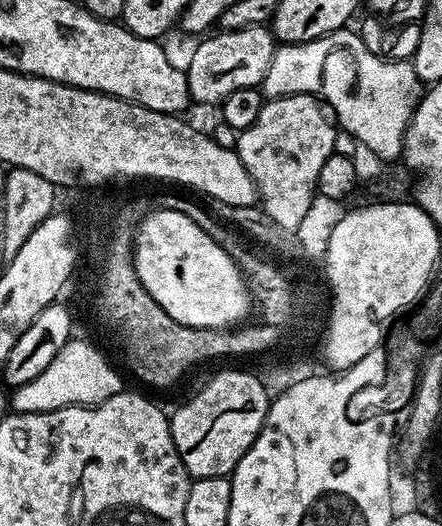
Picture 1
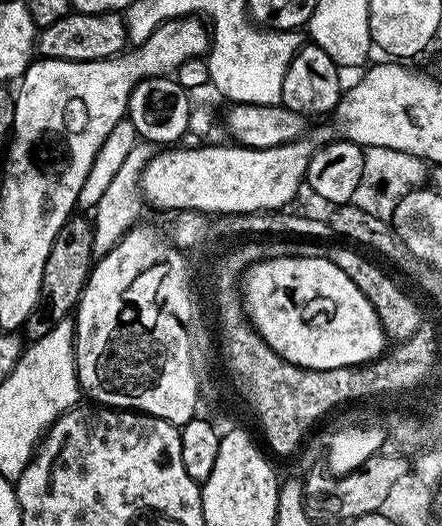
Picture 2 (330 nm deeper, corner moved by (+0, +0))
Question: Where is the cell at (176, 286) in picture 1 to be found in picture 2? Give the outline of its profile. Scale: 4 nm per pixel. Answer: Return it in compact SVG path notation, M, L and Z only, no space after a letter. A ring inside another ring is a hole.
M274 257L257 261L243 273L242 299L244 314L256 333L286 362L300 368L322 372L371 365L385 351L386 328L374 306L370 306L366 294L350 282L347 274L326 257Z

